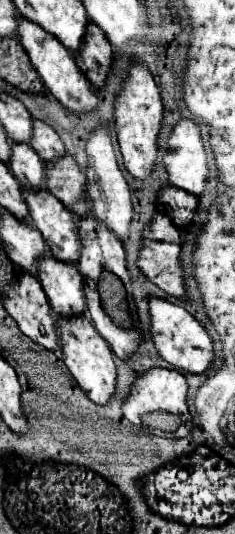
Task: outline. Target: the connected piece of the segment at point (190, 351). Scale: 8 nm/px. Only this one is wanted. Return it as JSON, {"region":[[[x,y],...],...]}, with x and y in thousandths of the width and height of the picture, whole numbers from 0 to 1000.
{"region":[[[638,558],[638,588],[647,588],[647,633],[664,640],[664,655],[706,678],[723,678],[757,693],[817,700],[860,700],[902,685],[911,640],[877,614],[809,584],[732,566]]]}

